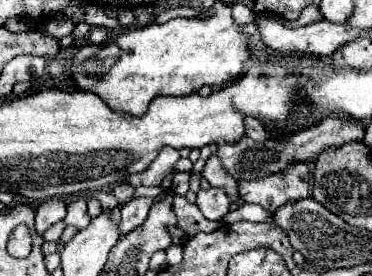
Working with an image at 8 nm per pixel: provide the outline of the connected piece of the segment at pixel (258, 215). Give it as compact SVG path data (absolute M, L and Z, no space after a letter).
M243 204L235 212L227 213L223 220L225 224L233 224L238 221L249 222L269 222L273 218L273 214L257 204Z

